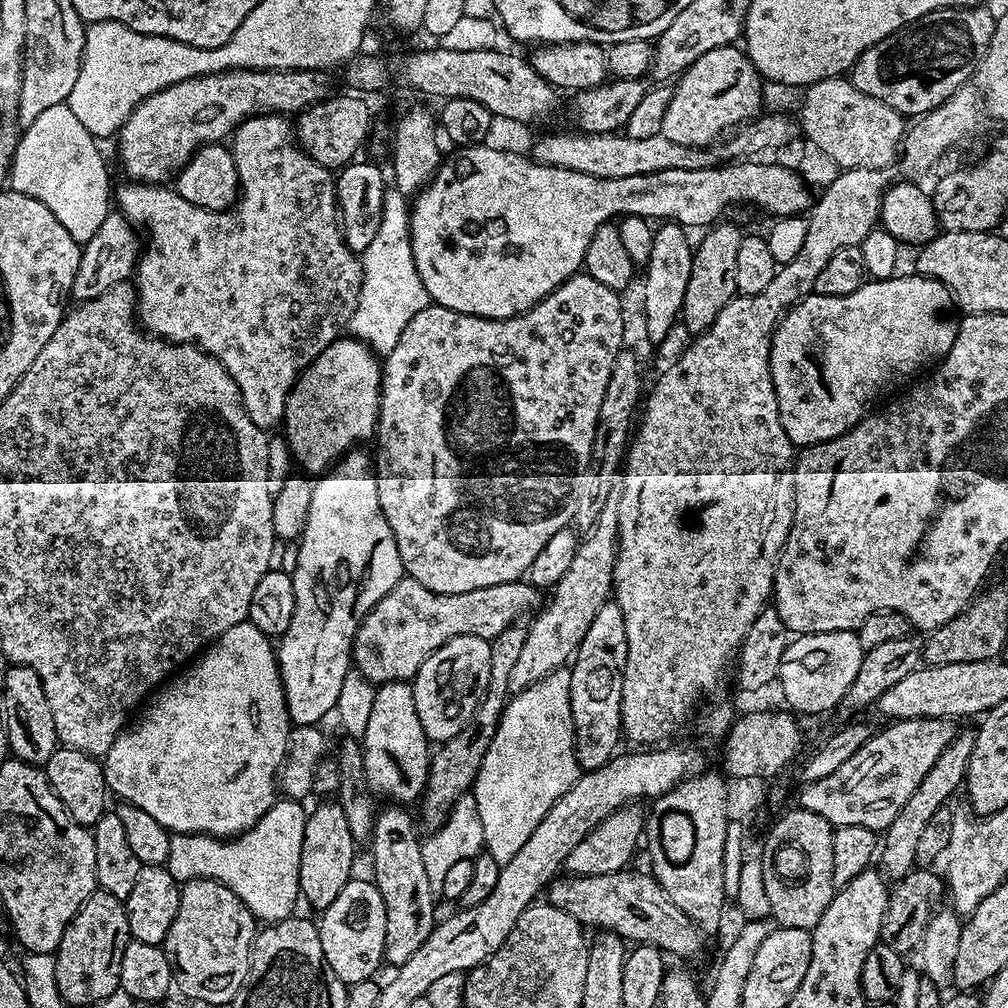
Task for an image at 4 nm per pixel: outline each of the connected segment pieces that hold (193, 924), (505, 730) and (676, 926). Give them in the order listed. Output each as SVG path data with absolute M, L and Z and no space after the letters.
M201 878L181 887L178 914L162 945L172 963L175 987L192 1002L201 1000L209 1006L231 1005L252 964L252 941L258 921L227 884Z
M562 667L546 674L546 678L534 682L526 690L515 693L504 708L500 725L482 758L482 766L476 775L474 795L479 817L482 818L483 851L488 852L494 862L501 866L510 862L510 858L514 858L518 850L522 850L526 838L534 834L534 826L538 826L538 822L546 818L550 806L554 806L554 802L562 798L562 794L566 794L566 790L570 790L570 786L574 786L574 782L580 777L582 769L576 760L574 722L570 710L571 677L571 671Z
M627 868L610 874L560 876L547 887L547 903L566 910L586 928L611 931L632 944L650 944L667 955L696 958L704 952L703 931L671 902L649 873Z

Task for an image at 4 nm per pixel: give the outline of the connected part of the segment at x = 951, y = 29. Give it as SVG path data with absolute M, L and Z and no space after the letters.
M939 8L867 48L852 65L850 79L862 94L886 102L905 118L925 116L972 77L995 29L996 16L984 8Z

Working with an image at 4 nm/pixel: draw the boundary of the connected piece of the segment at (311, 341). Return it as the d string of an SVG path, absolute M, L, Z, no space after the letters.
M267 114L264 116L252 116L248 120L243 120L237 127L234 135L230 140L230 147L232 150L232 157L236 163L236 173L240 179L238 185L238 199L234 205L234 210L226 212L215 212L214 210L206 210L202 206L194 206L190 202L186 202L186 198L182 198L171 187L161 186L159 184L146 184L143 182L124 182L120 189L115 189L114 200L118 205L119 211L123 216L130 221L130 223L137 229L142 230L144 228L143 235L146 237L146 243L143 245L139 261L134 269L134 287L138 297L138 320L142 325L145 333L153 336L159 336L161 340L171 340L174 344L195 344L196 347L203 350L203 352L209 352L218 362L222 362L222 366L226 366L226 370L230 374L230 378L234 378L234 382L238 386L238 390L242 394L242 402L244 403L244 409L246 414L250 414L250 422L254 422L254 426L265 430L272 430L272 427L279 425L284 418L284 411L288 405L288 395L292 393L292 387L296 385L297 380L300 379L301 372L304 369L309 368L312 363L318 358L318 354L322 354L322 350L326 350L326 346L330 346L337 340L337 338L347 329L350 318L354 314L354 310L358 306L358 294L360 293L360 287L362 286L362 278L364 277L364 265L361 257L357 253L351 252L348 248L348 243L344 240L344 229L340 227L340 213L336 210L336 182L333 173L329 169L323 168L321 164L316 162L314 158L310 158L304 153L304 149L300 147L299 143L294 142L293 136L294 128L290 123L289 117L284 114Z

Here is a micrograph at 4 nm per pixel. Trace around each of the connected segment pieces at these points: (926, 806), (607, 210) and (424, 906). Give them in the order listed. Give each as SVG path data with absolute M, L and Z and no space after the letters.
M957 731L950 746L946 746L946 750L942 750L942 754L938 756L938 762L934 762L934 766L930 766L926 778L922 778L922 782L918 782L918 790L914 790L914 794L910 794L910 798L906 798L906 806L902 806L902 810L898 810L894 822L890 822L890 826L883 833L882 847L878 852L878 864L881 864L879 867L889 881L901 880L907 872L911 872L917 867L915 854L922 830L925 829L925 825L929 823L934 812L947 805L951 801L951 796L959 788L961 791L968 774L970 754L974 754L975 737L975 731Z
M487 143L464 146L449 160L447 157L432 181L416 193L409 215L414 266L418 266L418 278L422 278L429 297L450 310L487 320L521 316L539 300L545 300L559 284L577 275L584 267L590 238L594 238L598 226L613 218L642 216L656 222L670 221L685 230L704 230L717 223L731 204L753 204L779 218L807 213L814 200L803 178L784 164L724 162L698 170L658 170L654 174L603 180L578 170L540 164L528 154L519 156L488 147Z
M384 806L375 813L370 847L372 846L372 872L378 894L386 902L386 946L384 959L392 966L399 966L430 938L438 923L436 902L438 896L431 892L426 878L425 865L420 849L421 837L416 837L416 824L409 809L404 806Z

